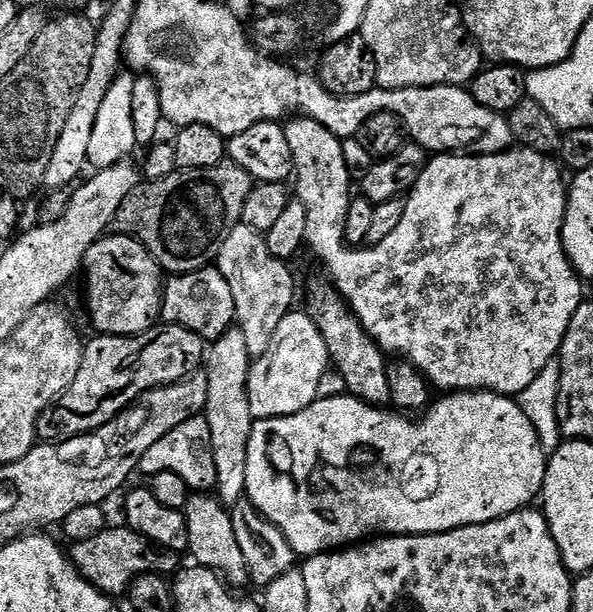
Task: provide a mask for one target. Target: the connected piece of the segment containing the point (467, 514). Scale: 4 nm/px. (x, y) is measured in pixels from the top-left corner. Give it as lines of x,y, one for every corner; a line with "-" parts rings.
473,390
471,392
448,392
443,396
444,398
440,398
431,403
423,411
422,416
424,418
420,418
417,422
411,422
410,417
401,416
399,413
391,412
392,414
387,414
387,409
381,408
379,405
372,405
368,402
364,402
363,399
357,398
352,394
345,392
339,394
338,396
334,396
333,398
317,398
315,402
311,402
305,410
302,412
298,412
297,414
291,414
290,416
286,416
285,418
270,418
267,419
266,422
266,440
268,436
268,449
266,449
266,455
269,458
269,468
267,469
267,473
259,473
261,479
257,481
256,491
253,498
250,499
251,505
255,507
257,511
260,512
268,521
272,522
284,533
285,540
288,541
289,545
292,546
295,553
297,555
302,556
311,556
313,554
327,554
334,550
339,550
341,548
347,548
353,544
363,543
365,540
375,539
377,536
411,536
414,534
445,534
446,532
450,532
451,530
457,530
458,528
462,528
463,526
473,526
474,524
486,524
487,522
493,522
494,520
498,520
502,516
506,516
507,514
513,514
514,512
518,512
519,510
531,507
533,505
532,502
541,497
542,491
544,489
544,480
545,474
548,472
548,454
545,450
544,446
540,443
540,436
536,431
534,424
528,418
526,412
520,406
519,401
515,397
509,396
507,394
493,394
491,390

